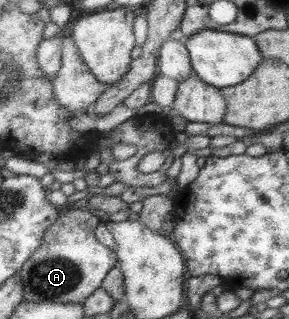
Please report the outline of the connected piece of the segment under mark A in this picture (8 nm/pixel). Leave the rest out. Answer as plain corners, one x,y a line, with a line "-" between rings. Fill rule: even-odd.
67,208
61,212
51,227
47,228
41,245
23,264
19,274
24,287
24,300
28,302
84,303
85,299
101,288
102,281
111,269
119,267
118,255
105,247
97,238
95,230
102,225
102,220
90,211

